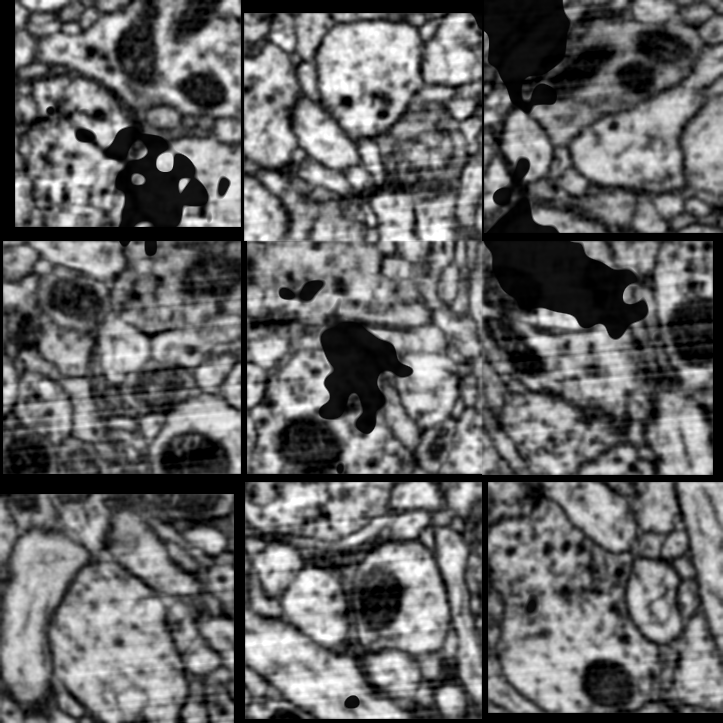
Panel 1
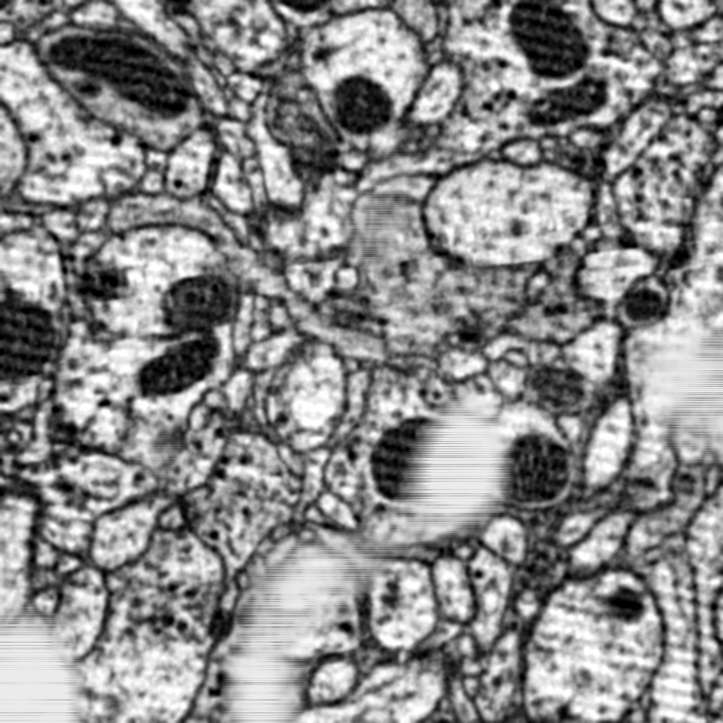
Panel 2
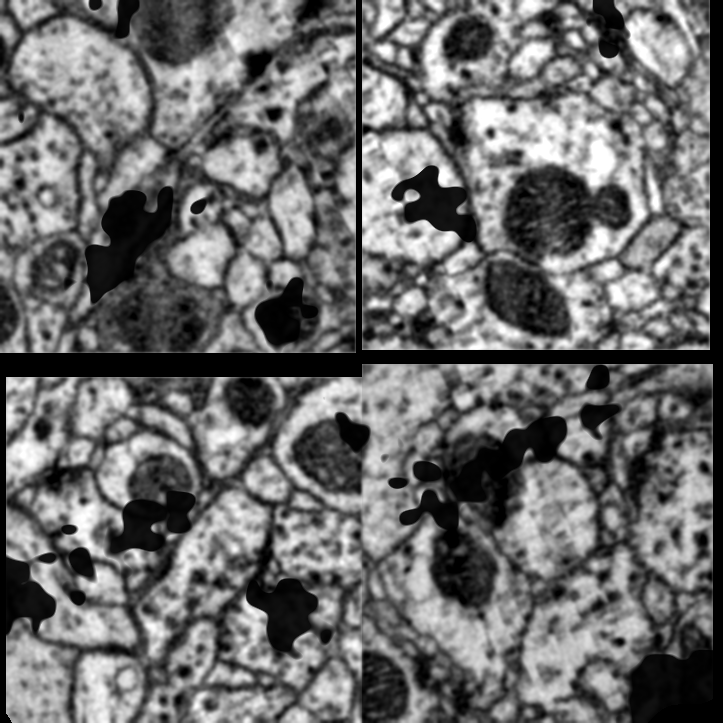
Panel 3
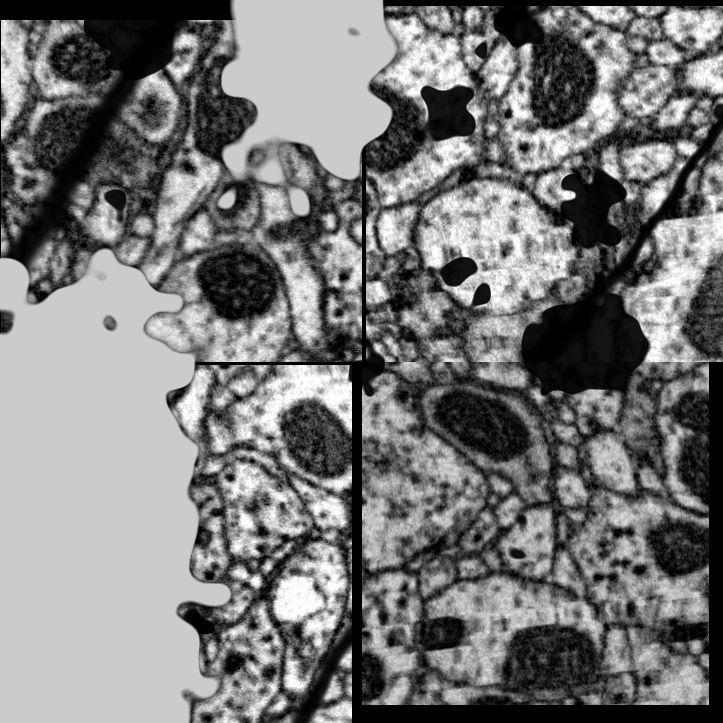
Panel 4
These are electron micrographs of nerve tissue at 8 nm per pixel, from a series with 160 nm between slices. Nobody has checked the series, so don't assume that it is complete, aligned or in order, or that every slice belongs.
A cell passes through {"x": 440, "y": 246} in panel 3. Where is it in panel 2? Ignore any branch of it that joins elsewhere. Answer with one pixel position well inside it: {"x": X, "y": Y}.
{"x": 490, "y": 215}

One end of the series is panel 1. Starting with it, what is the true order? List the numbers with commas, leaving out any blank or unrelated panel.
1, 2, 4, 3

